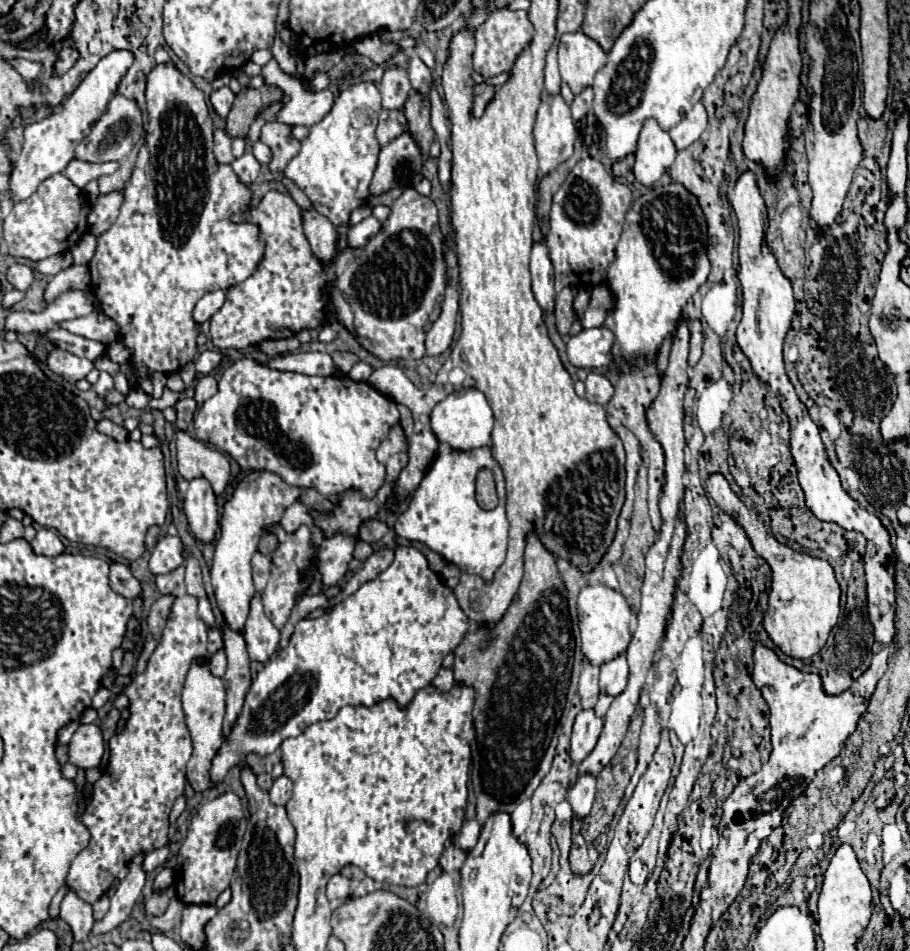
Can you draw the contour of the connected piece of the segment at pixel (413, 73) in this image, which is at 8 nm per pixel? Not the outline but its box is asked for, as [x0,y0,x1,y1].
[408,56,432,94]

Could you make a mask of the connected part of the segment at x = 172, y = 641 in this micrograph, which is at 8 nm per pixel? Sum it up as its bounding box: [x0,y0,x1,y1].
[66,596,208,904]

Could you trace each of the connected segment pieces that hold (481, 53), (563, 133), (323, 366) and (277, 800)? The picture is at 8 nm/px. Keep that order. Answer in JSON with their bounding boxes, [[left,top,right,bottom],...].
[[474,8,534,78],[534,96,578,176],[268,352,334,376],[270,776,292,806]]

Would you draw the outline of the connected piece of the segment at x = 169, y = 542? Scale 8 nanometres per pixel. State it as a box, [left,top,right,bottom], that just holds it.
[150,536,184,574]

